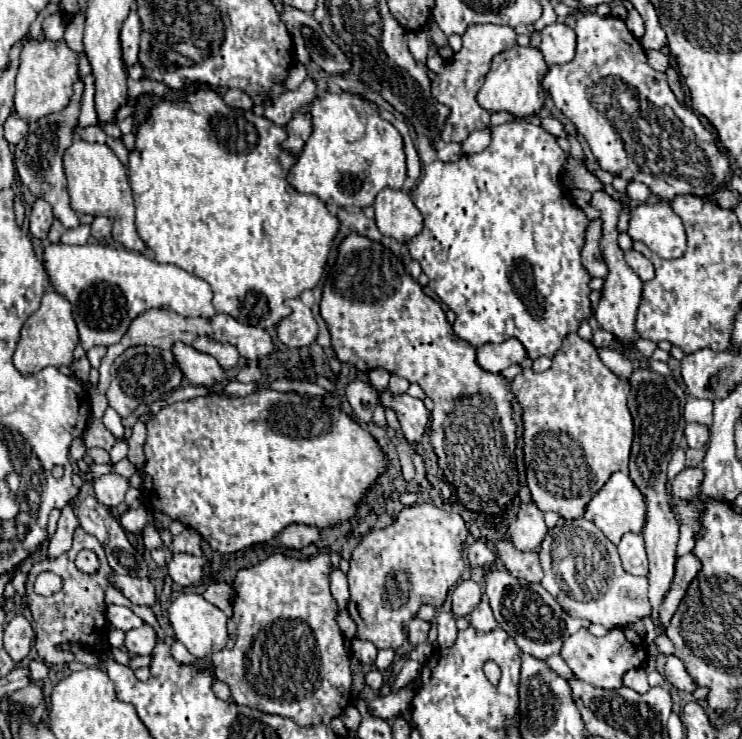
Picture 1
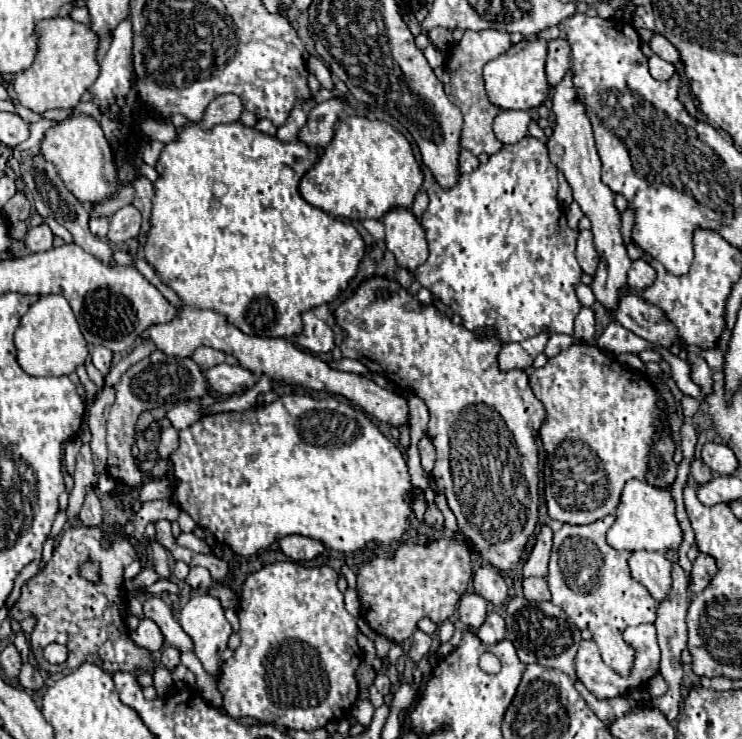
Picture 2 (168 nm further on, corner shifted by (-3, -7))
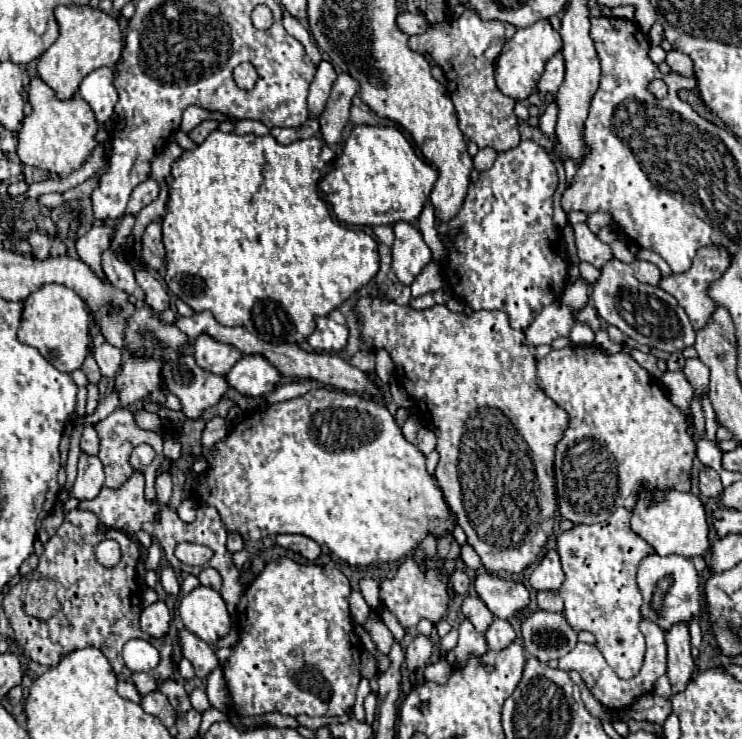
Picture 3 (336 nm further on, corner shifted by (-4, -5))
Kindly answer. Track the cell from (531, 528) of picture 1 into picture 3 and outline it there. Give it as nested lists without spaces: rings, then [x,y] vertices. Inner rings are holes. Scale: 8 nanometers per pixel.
[[[548,550],[544,560],[534,568],[530,576],[530,584],[534,590],[558,590],[564,582],[564,570],[560,566],[560,558],[556,550]]]

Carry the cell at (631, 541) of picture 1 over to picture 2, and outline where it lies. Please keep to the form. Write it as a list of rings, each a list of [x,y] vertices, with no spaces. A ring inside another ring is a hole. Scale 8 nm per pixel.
[[[637,550],[629,556],[631,576],[641,582],[655,600],[667,596],[671,586],[671,564],[661,552]]]

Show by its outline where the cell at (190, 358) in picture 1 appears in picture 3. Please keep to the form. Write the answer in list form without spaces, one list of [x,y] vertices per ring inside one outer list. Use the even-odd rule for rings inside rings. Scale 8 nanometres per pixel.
[[[250,354],[236,362],[236,366],[226,374],[226,380],[244,396],[264,396],[274,392],[282,374],[268,358]]]

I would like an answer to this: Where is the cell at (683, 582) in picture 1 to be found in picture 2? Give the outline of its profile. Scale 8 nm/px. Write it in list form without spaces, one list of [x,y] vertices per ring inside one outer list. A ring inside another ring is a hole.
[[[701,554],[695,558],[693,562],[693,568],[691,568],[691,580],[689,580],[689,592],[691,594],[699,594],[713,578],[717,566],[715,566],[715,560],[707,554]]]

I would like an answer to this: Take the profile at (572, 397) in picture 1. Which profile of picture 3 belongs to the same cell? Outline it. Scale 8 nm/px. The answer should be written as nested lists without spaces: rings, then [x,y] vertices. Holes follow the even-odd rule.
[[[566,346],[562,350],[550,350],[544,358],[538,360],[538,386],[556,402],[560,404],[568,414],[570,414],[570,426],[564,432],[564,438],[558,442],[556,446],[556,462],[554,462],[554,470],[556,470],[556,494],[558,494],[558,506],[560,506],[560,514],[568,520],[572,520],[574,524],[596,524],[596,522],[604,522],[616,508],[624,506],[626,510],[632,510],[636,506],[638,494],[640,490],[650,490],[650,492],[658,492],[658,490],[680,490],[680,492],[688,492],[690,490],[690,472],[692,472],[692,460],[696,456],[696,440],[692,434],[688,434],[688,428],[692,424],[692,418],[688,418],[678,406],[674,406],[670,402],[670,398],[662,392],[660,384],[656,378],[652,378],[632,356],[618,352],[618,354],[606,354],[604,350],[600,350],[598,346]]]

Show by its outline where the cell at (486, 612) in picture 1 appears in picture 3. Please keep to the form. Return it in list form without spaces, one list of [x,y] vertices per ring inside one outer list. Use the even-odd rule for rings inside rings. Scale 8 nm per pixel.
[[[496,618],[490,624],[490,628],[488,628],[488,632],[484,636],[486,636],[486,642],[488,642],[490,650],[504,650],[506,646],[510,646],[516,640],[516,632],[510,626],[510,622],[500,620],[500,618]]]

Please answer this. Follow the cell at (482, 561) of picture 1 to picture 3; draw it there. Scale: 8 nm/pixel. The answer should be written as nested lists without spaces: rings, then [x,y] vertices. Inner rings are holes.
[[[478,574],[476,592],[496,618],[510,620],[530,604],[530,590],[522,582],[502,580],[496,574]]]

